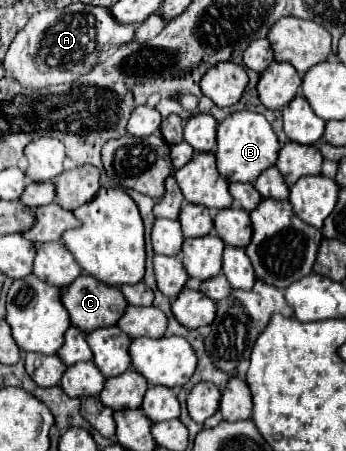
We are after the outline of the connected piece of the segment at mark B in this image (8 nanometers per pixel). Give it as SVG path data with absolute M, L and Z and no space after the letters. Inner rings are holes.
M234 112L218 126L218 144L216 144L216 166L218 172L228 182L254 182L264 170L272 168L278 158L278 138L262 114L256 112Z

